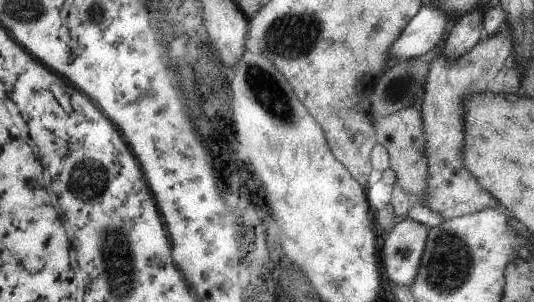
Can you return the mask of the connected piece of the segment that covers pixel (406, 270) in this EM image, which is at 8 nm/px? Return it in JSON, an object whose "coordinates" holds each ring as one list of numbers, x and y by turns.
{"coordinates":[[401,218,389,232,382,246,382,260,388,274,388,281,400,286,412,286,428,242,429,227]]}

